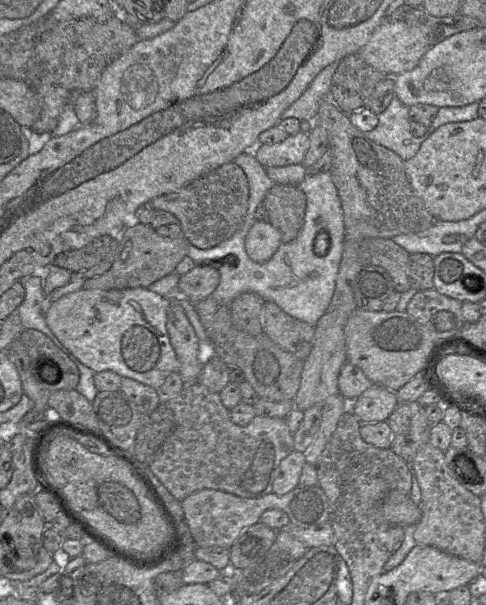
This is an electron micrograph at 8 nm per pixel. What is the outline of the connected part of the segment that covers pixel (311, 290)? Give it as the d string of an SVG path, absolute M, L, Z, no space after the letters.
M246 151L234 160L244 171L249 185L249 200L245 220L229 239L220 244L201 249L188 244L187 255L199 264L215 266L219 271L219 284L210 295L217 302L229 305L239 294L254 292L265 301L274 302L290 316L315 326L326 312L335 288L336 275L344 247L344 218L341 201L330 171L307 174L298 185L306 195L303 226L296 238L281 243L274 255L264 263L253 261L245 250L245 237L256 221L254 213L268 190L275 184L253 151Z

